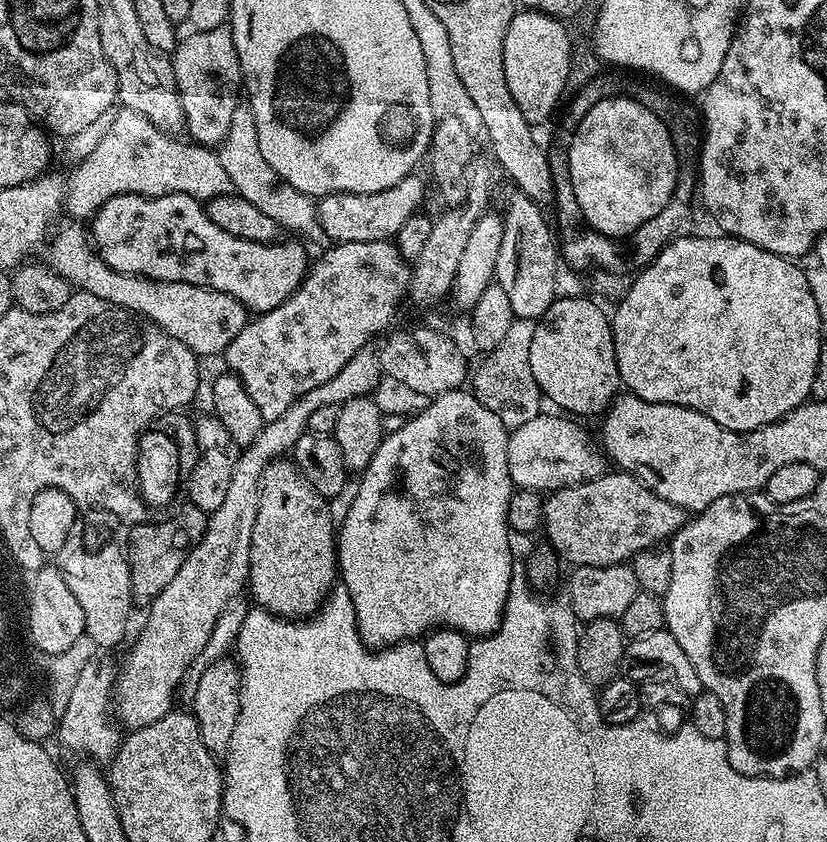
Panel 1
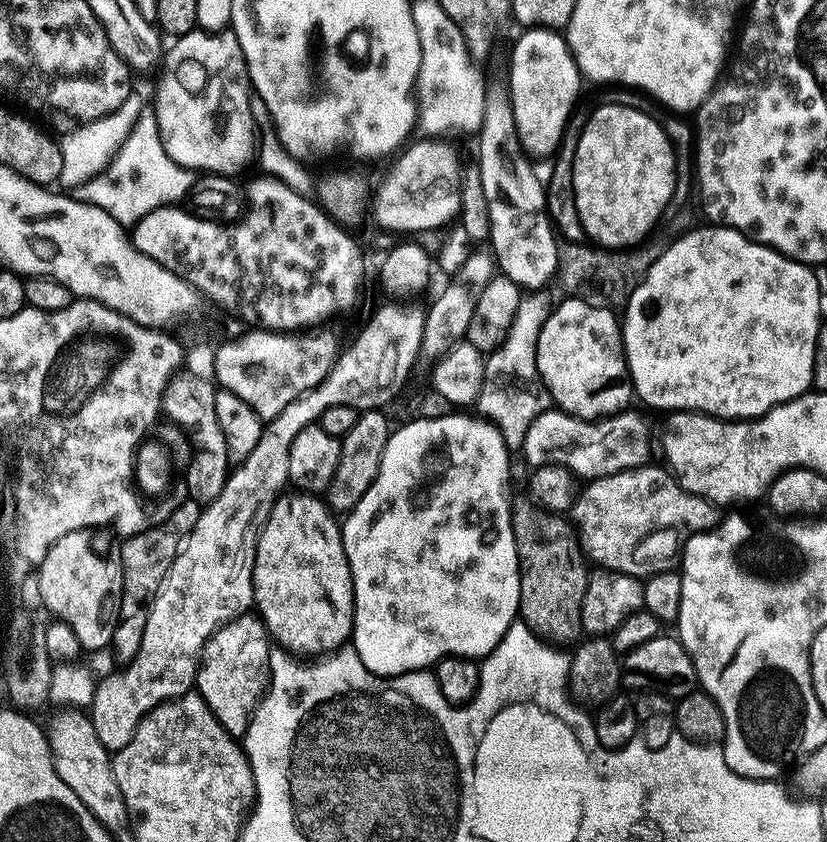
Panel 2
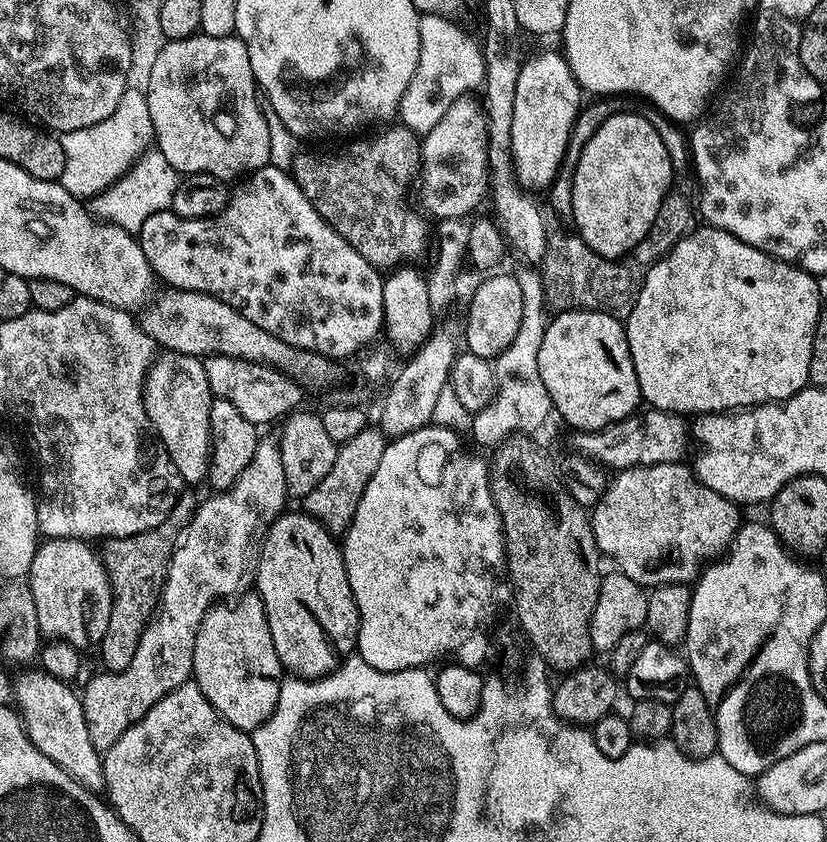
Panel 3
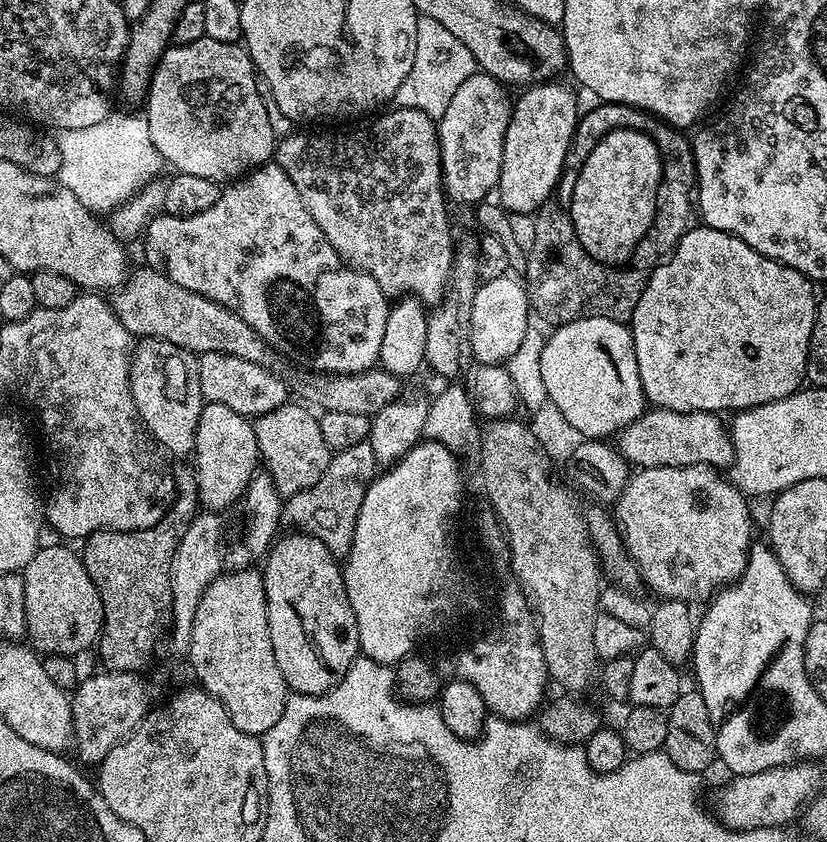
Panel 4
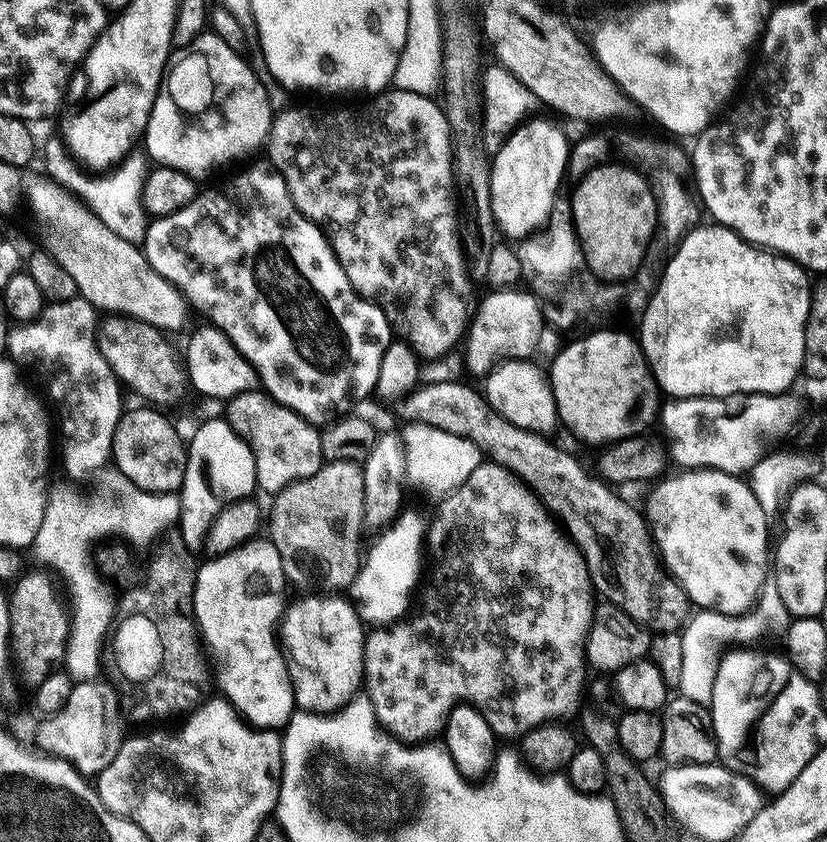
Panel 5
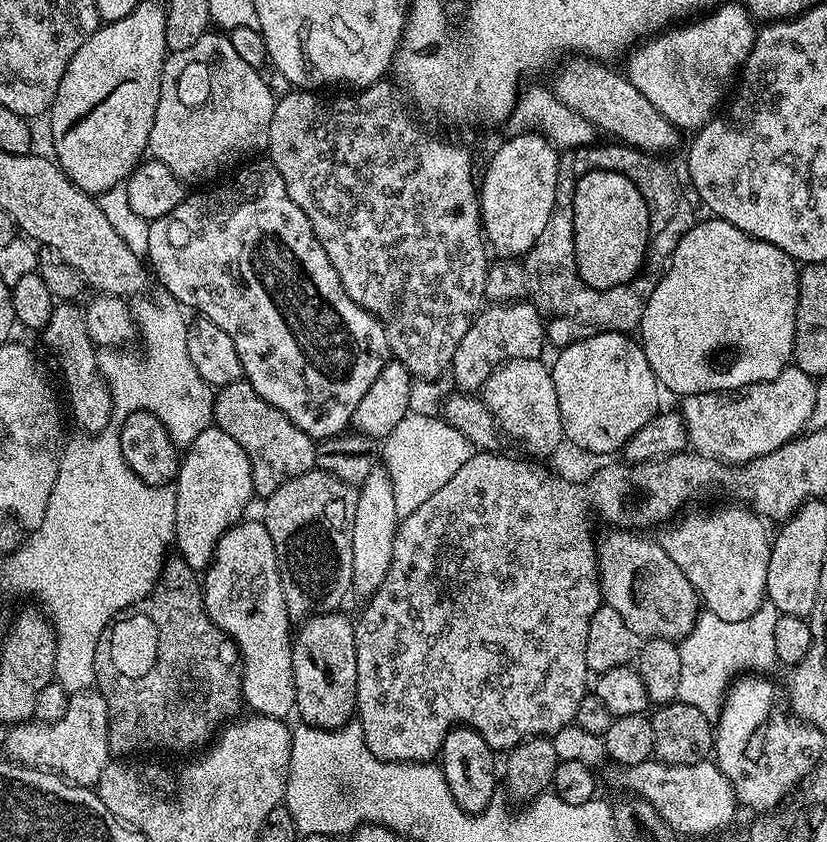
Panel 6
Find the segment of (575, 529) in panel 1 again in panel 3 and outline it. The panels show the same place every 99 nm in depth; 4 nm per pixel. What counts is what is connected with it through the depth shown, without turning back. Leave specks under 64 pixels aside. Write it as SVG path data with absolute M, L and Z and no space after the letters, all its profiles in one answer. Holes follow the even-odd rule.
M684 462L674 464L655 464L649 468L625 468L617 471L616 476L607 481L606 487L600 496L600 500L594 505L590 512L592 521L592 533L596 539L596 547L600 550L601 557L613 560L615 567L626 574L626 578L634 578L634 582L645 586L655 586L658 584L688 584L689 581L697 575L701 566L711 558L716 558L727 549L732 543L733 537L740 529L742 517L740 517L741 509L733 504L731 500L722 498L720 494L714 494L714 490L710 490L705 484L701 484L694 477L693 471L684 465Z

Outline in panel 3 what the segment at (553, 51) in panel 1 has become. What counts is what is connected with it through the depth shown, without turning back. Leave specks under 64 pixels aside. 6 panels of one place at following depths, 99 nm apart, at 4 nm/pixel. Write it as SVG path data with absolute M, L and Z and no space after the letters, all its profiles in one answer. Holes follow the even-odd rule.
M559 51L530 56L520 65L518 91L514 94L512 157L521 184L525 189L537 190L547 189L556 179L572 127L582 107L582 89Z

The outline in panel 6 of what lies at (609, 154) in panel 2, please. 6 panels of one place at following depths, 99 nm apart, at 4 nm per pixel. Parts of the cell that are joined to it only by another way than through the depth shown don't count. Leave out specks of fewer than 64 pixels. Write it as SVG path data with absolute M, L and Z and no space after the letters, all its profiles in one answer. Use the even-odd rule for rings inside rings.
M591 172L585 176L579 177L576 181L576 189L574 190L574 254L576 255L576 273L582 278L582 282L586 282L591 288L617 288L623 284L630 283L637 276L641 275L644 264L644 255L649 255L649 239L648 239L648 207L642 198L642 194L638 194L638 186L634 186L634 182L630 182L630 178L626 178L622 174L614 174L613 172Z

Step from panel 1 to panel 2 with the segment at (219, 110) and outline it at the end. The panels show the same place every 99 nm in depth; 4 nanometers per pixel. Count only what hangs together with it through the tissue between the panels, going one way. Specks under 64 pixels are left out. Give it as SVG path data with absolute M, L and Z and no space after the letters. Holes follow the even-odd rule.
M197 30L179 37L162 60L164 73L156 88L157 128L166 154L184 168L235 177L258 150L257 127L250 112L248 67L230 30Z

